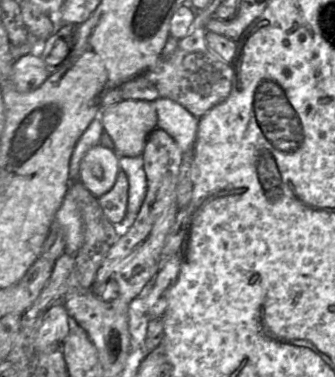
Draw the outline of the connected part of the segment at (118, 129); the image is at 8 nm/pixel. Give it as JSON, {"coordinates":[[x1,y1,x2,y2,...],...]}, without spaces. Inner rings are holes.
{"coordinates":[[122,100,101,110,99,119,119,156,142,155,149,134,157,128,156,109,145,100]]}

